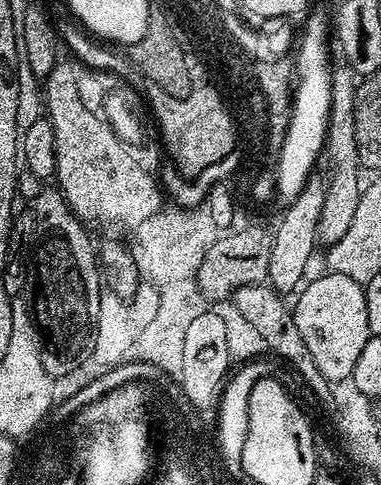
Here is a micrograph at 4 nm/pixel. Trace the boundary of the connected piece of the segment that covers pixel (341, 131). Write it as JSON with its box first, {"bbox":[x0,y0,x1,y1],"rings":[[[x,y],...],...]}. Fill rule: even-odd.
{"bbox":[317,64,362,248],"rings":[[[340,64],[331,71],[333,78],[330,95],[329,122],[327,124],[324,154],[332,164],[330,176],[327,177],[324,204],[321,206],[320,218],[317,220],[318,244],[329,248],[344,238],[345,231],[352,224],[353,215],[359,206],[362,181],[358,178],[358,151],[355,142],[355,90],[357,75],[349,65]]]}

